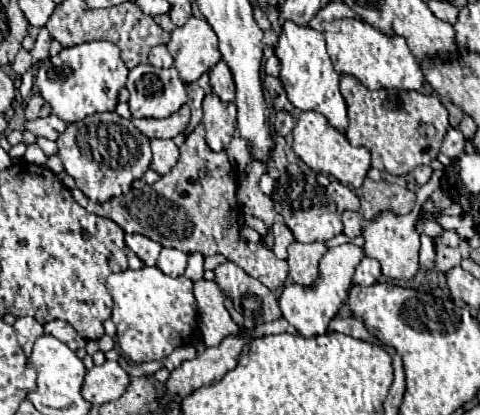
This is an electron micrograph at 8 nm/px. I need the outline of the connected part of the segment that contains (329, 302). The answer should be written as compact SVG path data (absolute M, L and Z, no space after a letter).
M342 244L336 248L330 248L320 260L320 276L312 286L306 288L306 286L290 282L282 288L282 294L280 294L282 316L288 320L290 326L298 330L300 336L312 338L312 336L320 336L326 332L330 320L338 314L342 302L348 296L354 268L360 264L362 258L364 258L364 250L356 244Z

